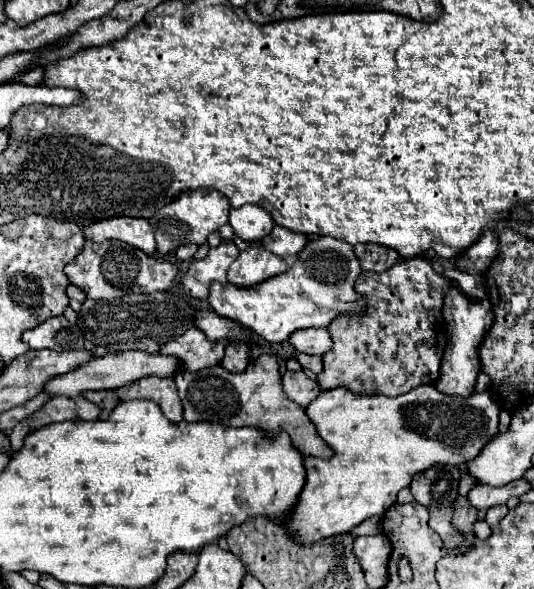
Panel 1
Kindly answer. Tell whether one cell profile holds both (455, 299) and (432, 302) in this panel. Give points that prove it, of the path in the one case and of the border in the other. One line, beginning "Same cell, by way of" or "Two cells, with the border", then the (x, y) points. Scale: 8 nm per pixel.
Two cells, with the border (436, 382), (439, 378), (440, 364), (447, 346), (447, 328), (442, 308), (444, 298), (453, 283)

